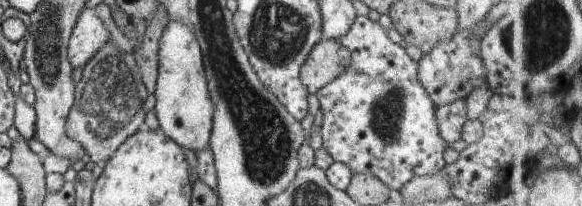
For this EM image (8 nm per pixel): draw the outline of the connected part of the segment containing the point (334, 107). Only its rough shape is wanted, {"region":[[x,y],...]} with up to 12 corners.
{"region":[[369,16],[317,93],[322,147],[390,189],[449,144],[418,62]]}

